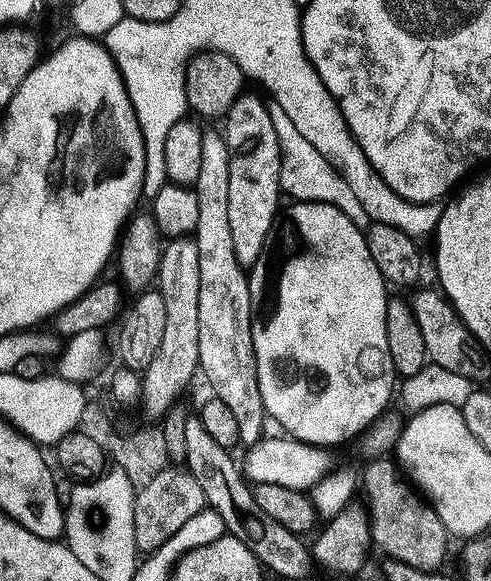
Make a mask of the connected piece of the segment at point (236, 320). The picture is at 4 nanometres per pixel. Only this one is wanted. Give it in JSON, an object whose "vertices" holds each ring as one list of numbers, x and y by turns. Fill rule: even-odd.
{"vertices":[[221,131,206,132,196,191,200,198,200,226,196,239,200,246,200,369,214,387,213,395,229,406,240,422,242,444,253,446,267,435,268,417,260,394,260,378,254,345,254,307,250,293,251,277,236,258,232,225,228,219,228,197,232,178,232,153]]}

